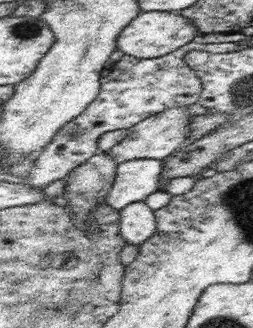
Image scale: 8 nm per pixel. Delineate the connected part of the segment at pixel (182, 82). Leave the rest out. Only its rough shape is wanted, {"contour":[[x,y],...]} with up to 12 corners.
{"contour":[[192,41],[124,54],[23,183],[44,188],[92,158],[100,136],[198,102]]}

